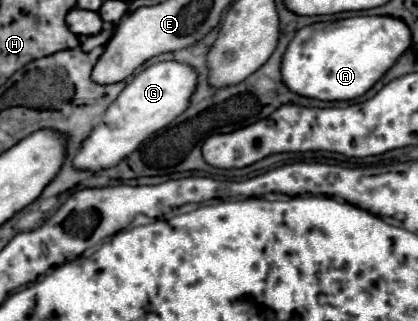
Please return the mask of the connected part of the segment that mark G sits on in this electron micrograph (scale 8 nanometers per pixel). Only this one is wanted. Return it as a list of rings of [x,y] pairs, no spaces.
[[[157,62],[145,68],[127,88],[117,96],[117,100],[107,108],[101,124],[97,124],[91,136],[83,142],[81,152],[73,158],[79,170],[101,170],[115,166],[119,160],[129,156],[147,136],[165,128],[179,114],[183,114],[197,90],[197,70],[181,62]]]

